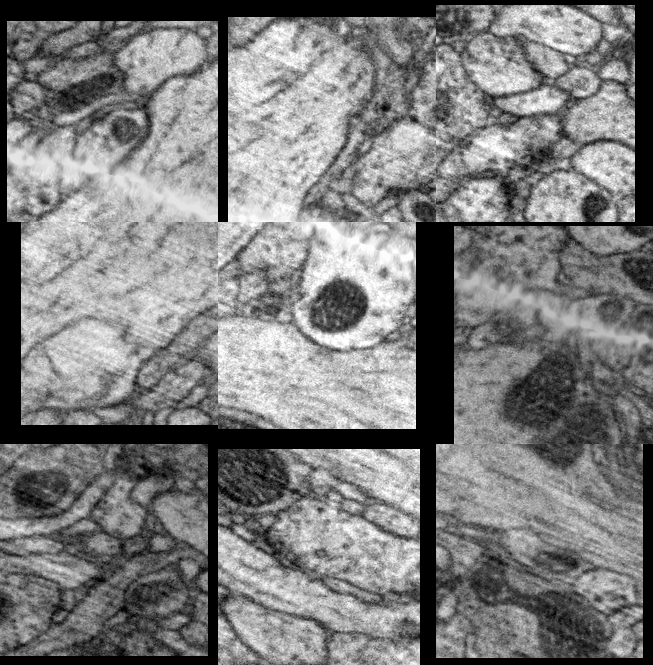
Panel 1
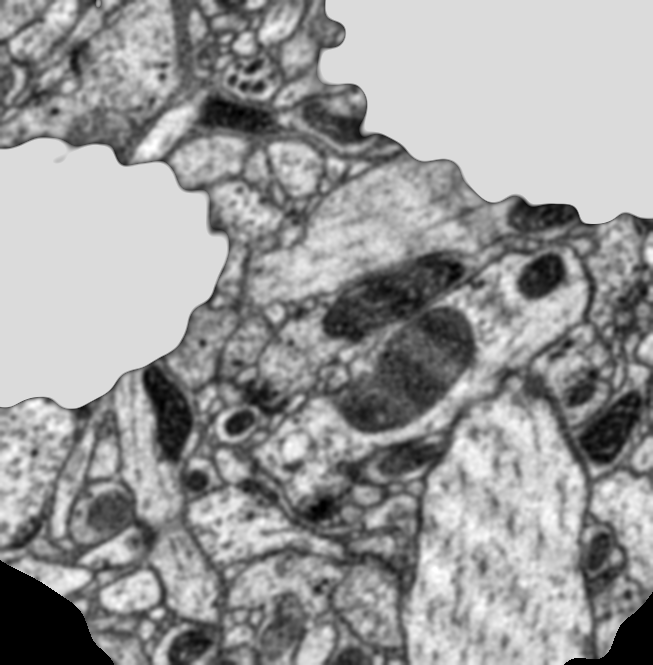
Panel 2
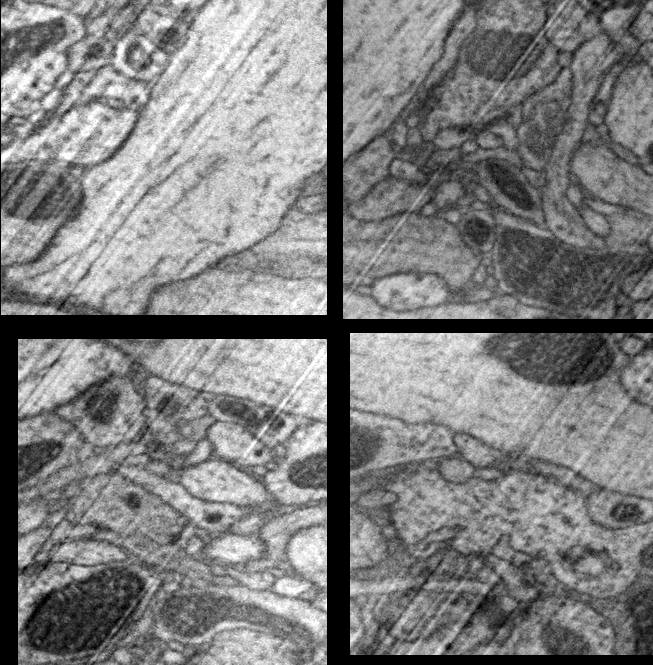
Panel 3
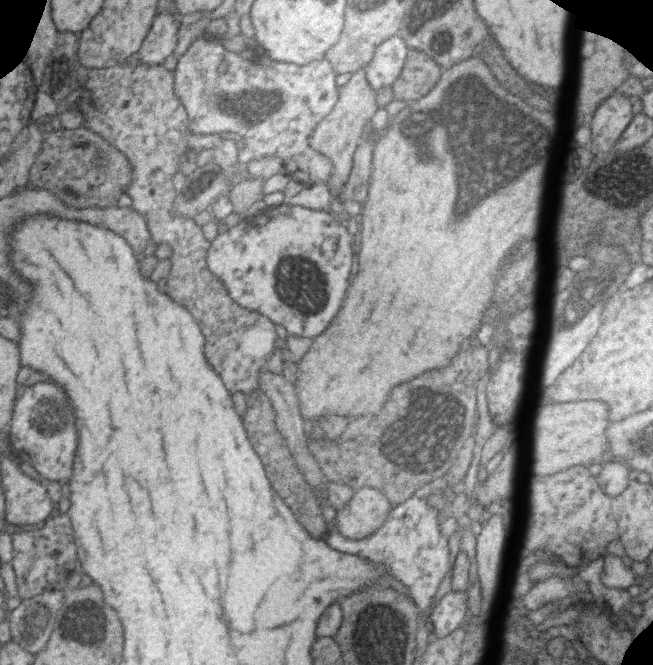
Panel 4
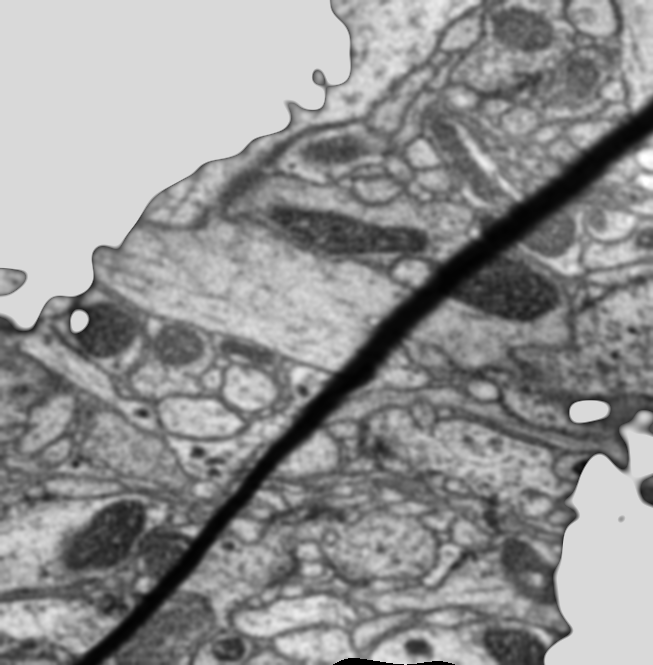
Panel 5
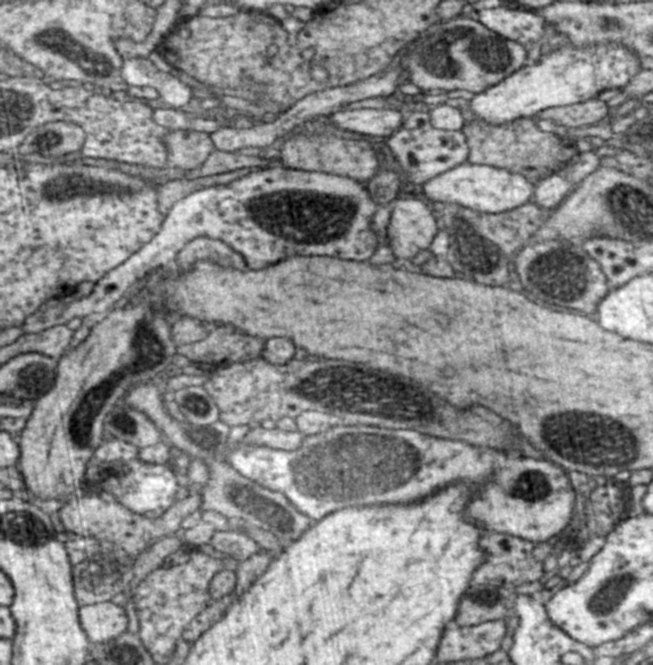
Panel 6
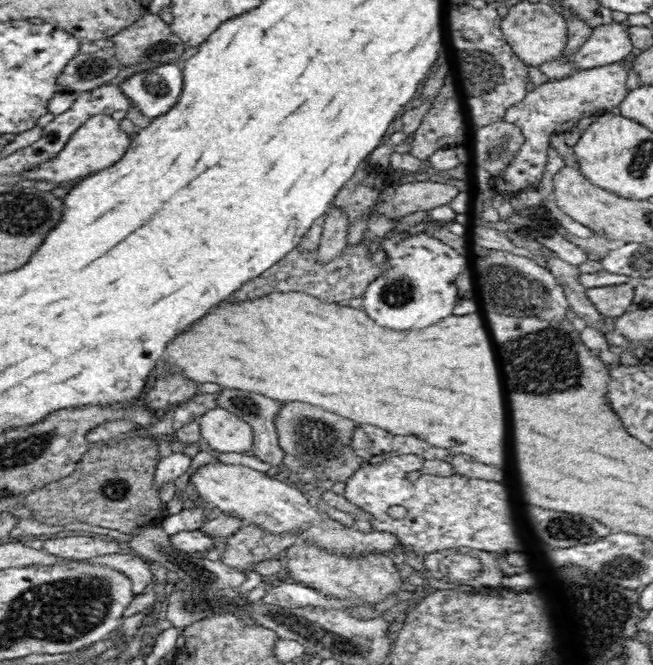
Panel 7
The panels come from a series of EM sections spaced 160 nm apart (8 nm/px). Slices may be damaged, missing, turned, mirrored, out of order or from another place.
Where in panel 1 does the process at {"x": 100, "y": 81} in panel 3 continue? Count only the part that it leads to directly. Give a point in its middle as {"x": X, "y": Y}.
{"x": 27, "y": 184}

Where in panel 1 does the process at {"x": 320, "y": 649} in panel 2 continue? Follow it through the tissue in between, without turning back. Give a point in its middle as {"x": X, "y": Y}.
{"x": 497, "y": 67}

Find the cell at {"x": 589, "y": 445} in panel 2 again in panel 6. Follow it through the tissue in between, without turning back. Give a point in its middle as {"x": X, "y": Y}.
{"x": 458, "y": 642}

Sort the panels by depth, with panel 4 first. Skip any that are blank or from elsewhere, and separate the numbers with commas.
4, 1, 7, 3, 5, 6, 2

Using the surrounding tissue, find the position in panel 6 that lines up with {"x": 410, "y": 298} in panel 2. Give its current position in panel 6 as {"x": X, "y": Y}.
{"x": 400, "y": 411}

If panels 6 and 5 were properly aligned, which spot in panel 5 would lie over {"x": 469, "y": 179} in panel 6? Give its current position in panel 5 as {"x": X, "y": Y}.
{"x": 191, "y": 426}

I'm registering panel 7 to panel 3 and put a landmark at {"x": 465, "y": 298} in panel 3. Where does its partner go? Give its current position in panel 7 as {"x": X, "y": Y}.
{"x": 466, "y": 308}

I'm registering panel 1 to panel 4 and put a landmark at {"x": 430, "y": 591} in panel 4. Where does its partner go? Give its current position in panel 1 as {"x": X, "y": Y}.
{"x": 99, "y": 515}

